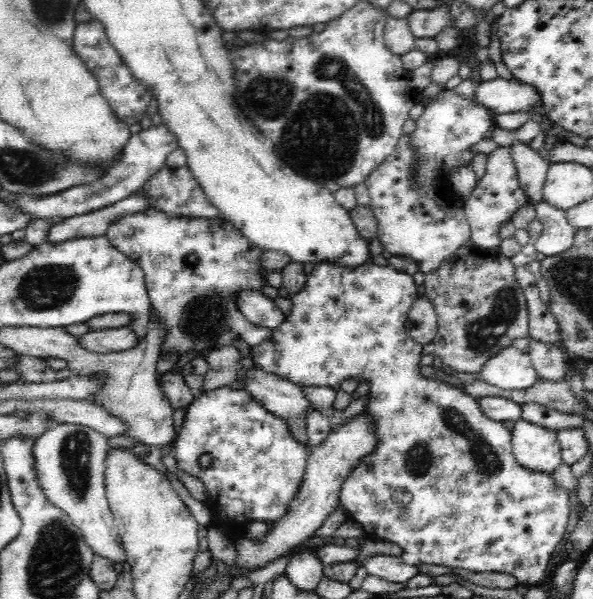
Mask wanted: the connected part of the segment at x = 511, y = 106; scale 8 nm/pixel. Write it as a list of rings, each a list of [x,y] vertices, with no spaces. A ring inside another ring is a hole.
[[[498,77],[483,80],[476,88],[475,97],[472,100],[485,106],[493,114],[527,112],[531,105],[535,105],[547,119],[547,114],[541,110],[541,104],[539,104],[541,100],[535,88],[517,80],[505,80]]]

